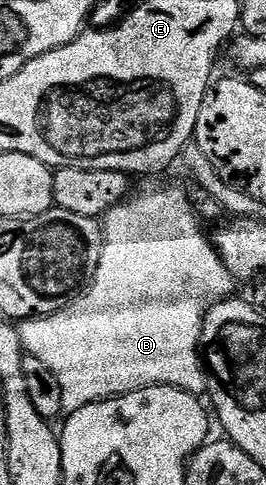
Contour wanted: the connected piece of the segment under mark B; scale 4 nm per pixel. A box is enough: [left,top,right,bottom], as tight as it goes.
[16,187,236,414]

